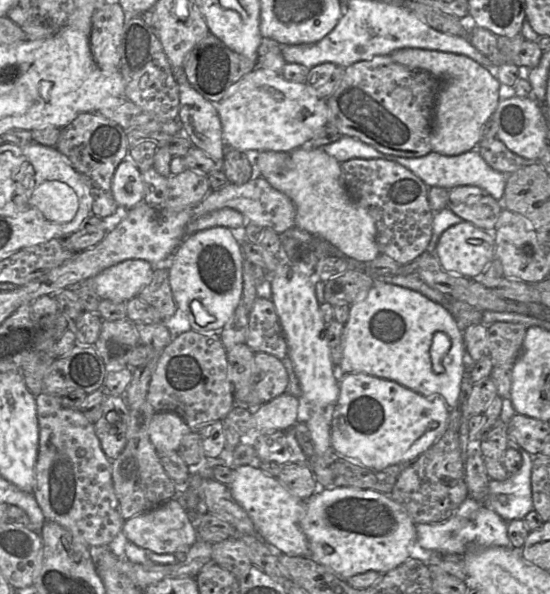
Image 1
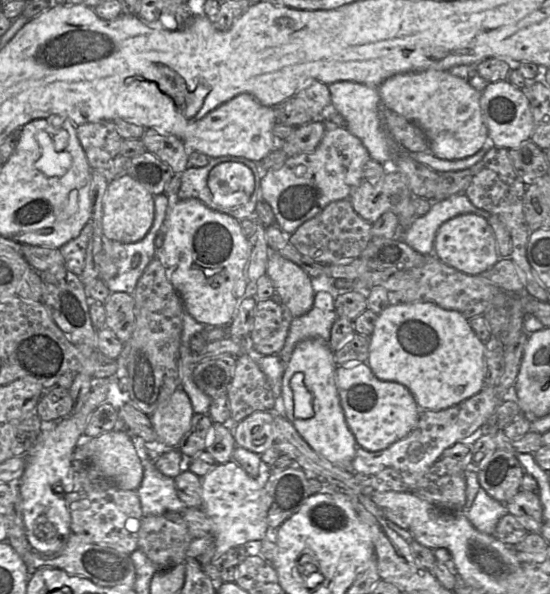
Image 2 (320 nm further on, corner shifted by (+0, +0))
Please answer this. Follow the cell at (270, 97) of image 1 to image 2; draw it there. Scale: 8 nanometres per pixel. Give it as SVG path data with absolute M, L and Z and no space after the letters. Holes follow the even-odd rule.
M242 93L190 124L185 130L183 143L189 151L201 152L209 158L234 156L260 162L277 146L273 135L275 123L273 107L262 105L251 94Z

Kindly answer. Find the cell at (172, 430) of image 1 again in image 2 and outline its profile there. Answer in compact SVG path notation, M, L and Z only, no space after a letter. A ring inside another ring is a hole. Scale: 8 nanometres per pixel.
M178 387L170 397L150 415L157 441L167 448L177 448L188 431L194 415L186 392Z

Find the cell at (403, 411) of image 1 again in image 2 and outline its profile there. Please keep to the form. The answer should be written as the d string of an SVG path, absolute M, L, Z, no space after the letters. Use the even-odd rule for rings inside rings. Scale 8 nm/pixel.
M366 362L337 366L335 382L345 421L358 447L369 452L384 450L405 438L417 425L420 410L410 391L397 382L375 377Z

